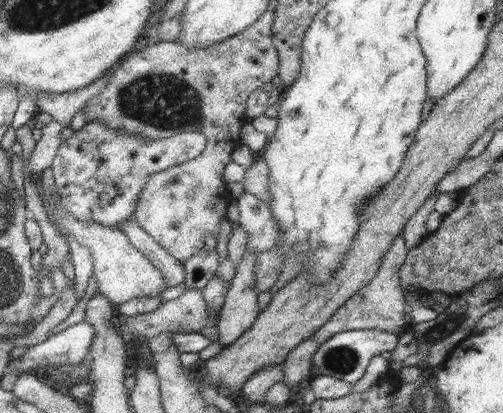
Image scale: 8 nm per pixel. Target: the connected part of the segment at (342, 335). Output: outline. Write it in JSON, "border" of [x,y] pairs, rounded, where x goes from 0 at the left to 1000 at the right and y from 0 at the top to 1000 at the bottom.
{"border":[[[753,799],[670,804],[660,818],[630,840],[630,847],[622,855],[618,881],[630,891],[630,906],[660,910],[702,932],[726,901],[726,889],[734,881],[740,862],[746,862],[746,857],[755,860],[757,852],[779,850],[789,828],[789,809]]]}

